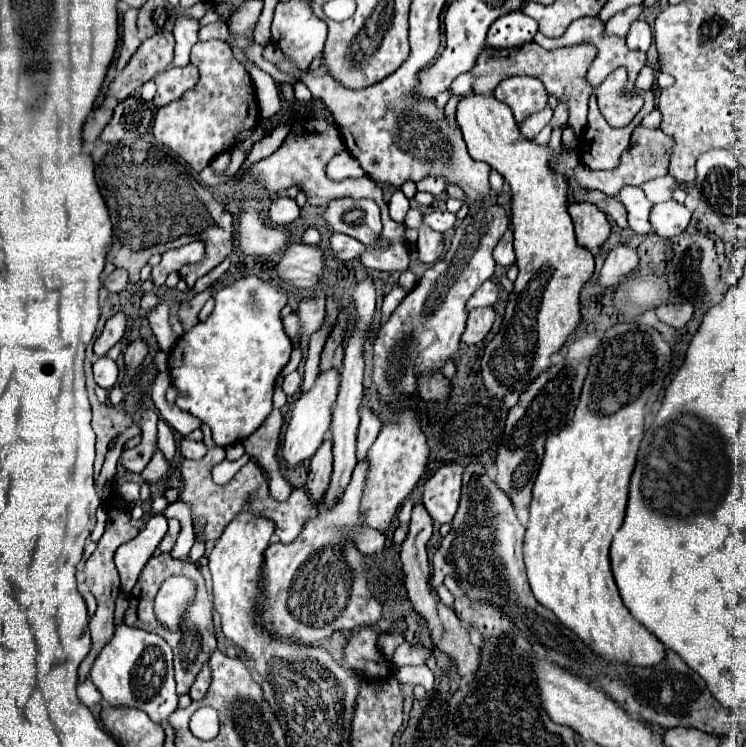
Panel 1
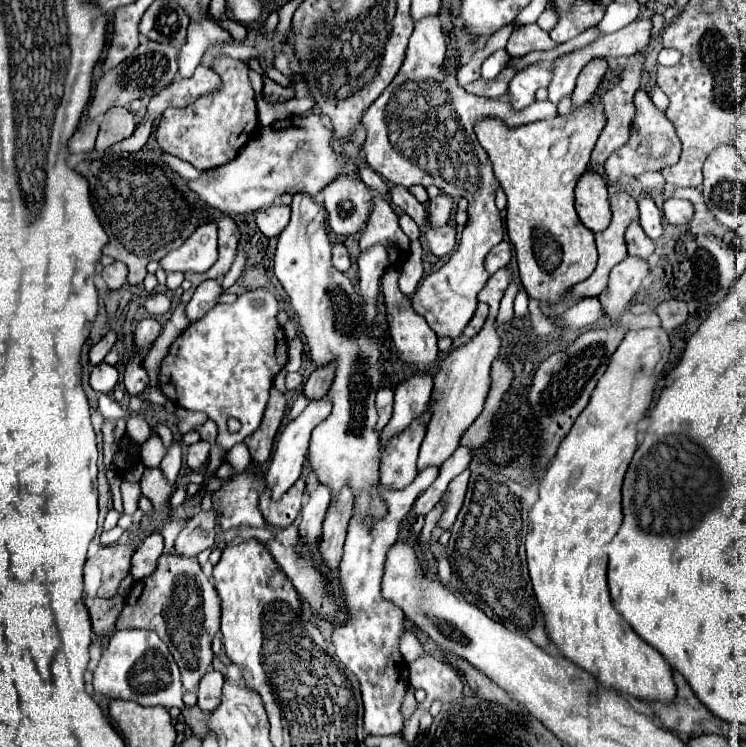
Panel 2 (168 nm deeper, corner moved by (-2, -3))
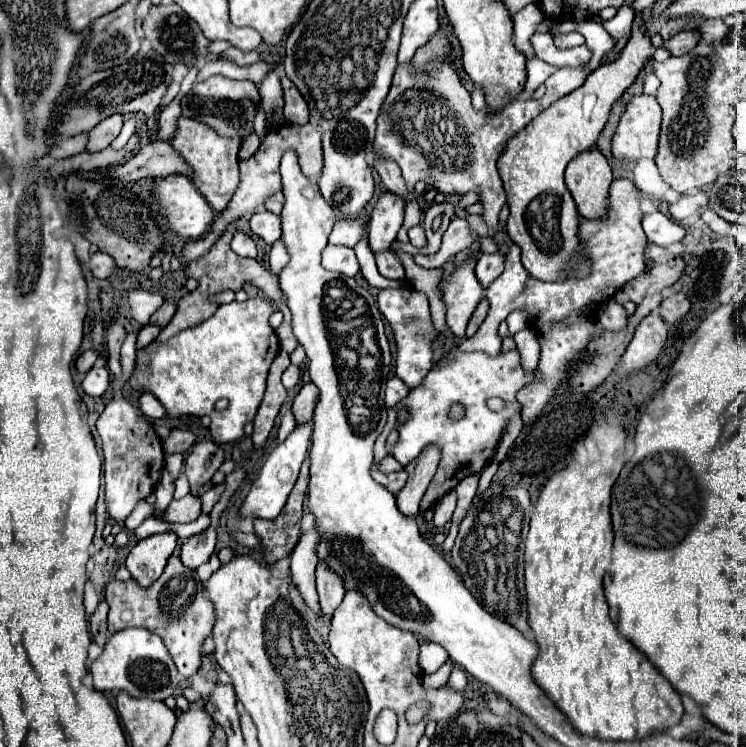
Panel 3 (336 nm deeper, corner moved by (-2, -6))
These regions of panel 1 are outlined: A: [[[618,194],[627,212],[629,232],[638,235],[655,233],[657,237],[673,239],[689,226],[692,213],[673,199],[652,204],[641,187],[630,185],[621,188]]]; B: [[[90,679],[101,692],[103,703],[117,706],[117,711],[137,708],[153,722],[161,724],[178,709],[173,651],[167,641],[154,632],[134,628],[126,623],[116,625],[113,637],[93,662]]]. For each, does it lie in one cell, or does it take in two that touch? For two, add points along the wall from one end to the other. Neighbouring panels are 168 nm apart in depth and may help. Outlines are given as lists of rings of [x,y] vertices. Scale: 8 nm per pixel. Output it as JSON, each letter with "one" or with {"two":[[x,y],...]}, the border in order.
{"A":{"two":[[654,204],[648,216],[652,232]]},"B":"one"}

